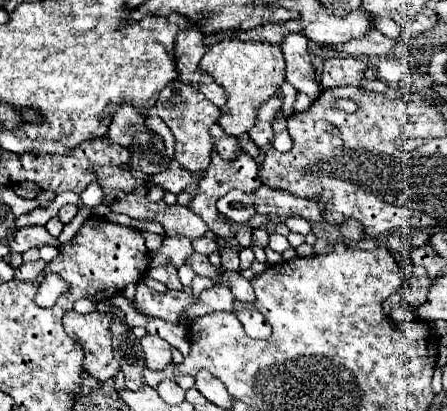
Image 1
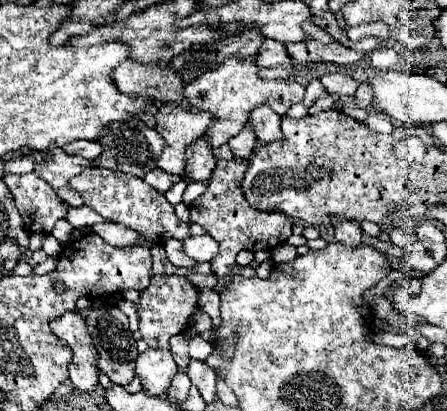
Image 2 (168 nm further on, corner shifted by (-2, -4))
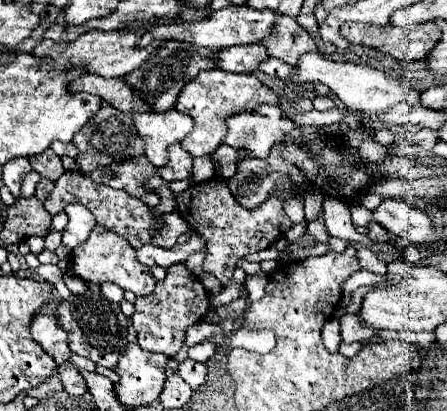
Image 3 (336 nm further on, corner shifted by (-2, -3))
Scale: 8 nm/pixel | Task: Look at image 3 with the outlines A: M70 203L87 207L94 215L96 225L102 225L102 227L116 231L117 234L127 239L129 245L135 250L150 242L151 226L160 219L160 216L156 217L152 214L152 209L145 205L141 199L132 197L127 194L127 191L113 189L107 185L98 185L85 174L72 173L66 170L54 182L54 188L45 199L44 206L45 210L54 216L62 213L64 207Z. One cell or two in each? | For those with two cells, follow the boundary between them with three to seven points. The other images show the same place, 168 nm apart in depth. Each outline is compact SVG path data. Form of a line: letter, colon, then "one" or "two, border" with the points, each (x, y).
A: one

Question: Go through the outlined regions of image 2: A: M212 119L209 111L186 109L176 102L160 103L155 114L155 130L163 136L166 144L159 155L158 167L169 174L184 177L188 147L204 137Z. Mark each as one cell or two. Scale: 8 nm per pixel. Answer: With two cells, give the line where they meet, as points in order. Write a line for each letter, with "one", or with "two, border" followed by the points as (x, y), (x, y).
A: one

